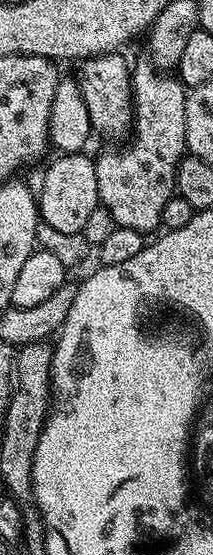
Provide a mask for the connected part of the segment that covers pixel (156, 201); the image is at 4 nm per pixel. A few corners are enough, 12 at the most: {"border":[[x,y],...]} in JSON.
{"border":[[150,61],[130,72],[127,147],[95,159],[117,227],[163,222],[185,158],[188,92]]}

